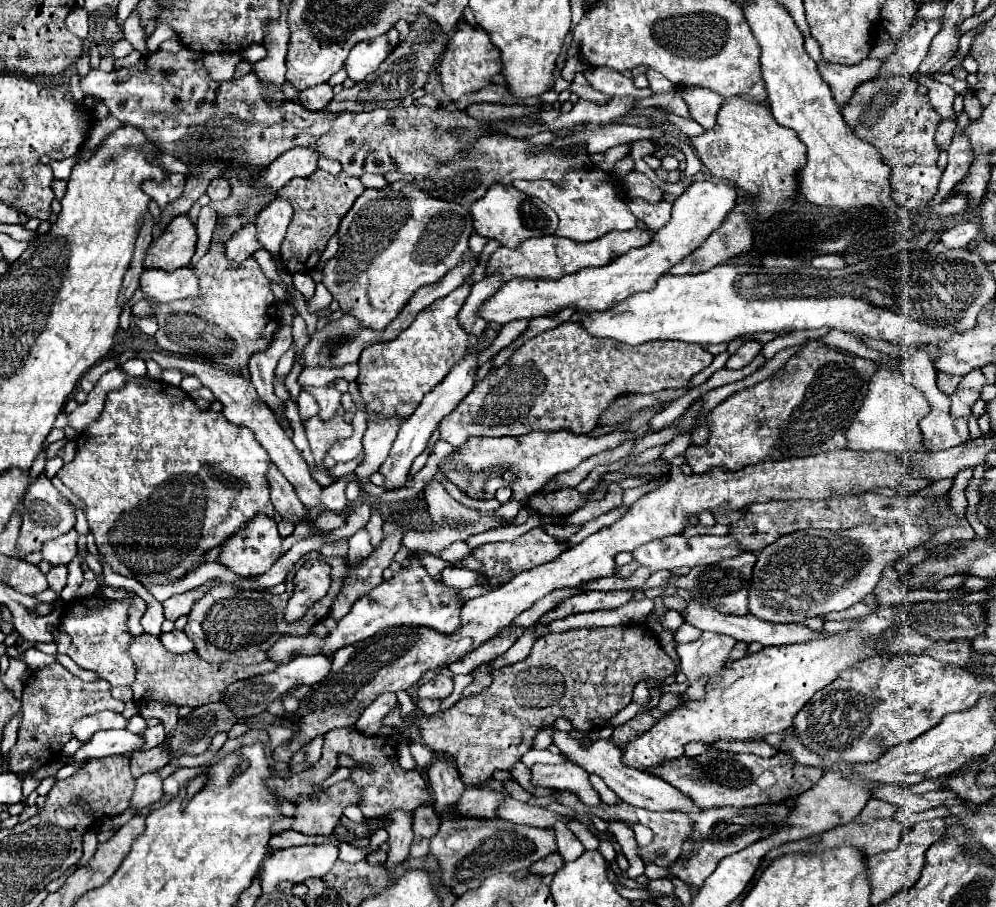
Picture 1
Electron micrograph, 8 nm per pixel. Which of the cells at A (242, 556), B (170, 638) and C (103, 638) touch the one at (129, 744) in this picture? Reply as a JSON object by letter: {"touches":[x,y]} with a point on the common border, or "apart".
{"A":"apart","B":"apart","C":"apart"}

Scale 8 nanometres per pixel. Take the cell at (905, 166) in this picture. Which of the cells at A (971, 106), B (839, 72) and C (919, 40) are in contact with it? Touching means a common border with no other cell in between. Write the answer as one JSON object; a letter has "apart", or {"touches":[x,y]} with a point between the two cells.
{"A":"apart","B":{"touches":[856,87]},"C":{"touches":[893,74]}}

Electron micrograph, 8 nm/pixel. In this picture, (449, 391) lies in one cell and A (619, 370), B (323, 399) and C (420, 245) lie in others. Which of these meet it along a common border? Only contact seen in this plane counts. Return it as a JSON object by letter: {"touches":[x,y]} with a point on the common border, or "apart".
{"A":{"touches":[455,406]},"B":"apart","C":"apart"}

